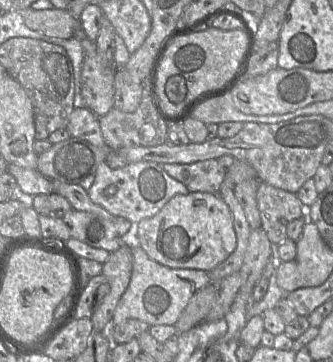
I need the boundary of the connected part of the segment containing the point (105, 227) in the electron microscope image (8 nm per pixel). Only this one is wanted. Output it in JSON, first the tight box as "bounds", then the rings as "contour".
{"bounds":[62,209,132,252],"contour":[[[74,209],[66,213],[62,220],[69,227],[71,238],[108,252],[125,246],[123,236],[132,227],[132,222],[122,217],[104,219]]]}

